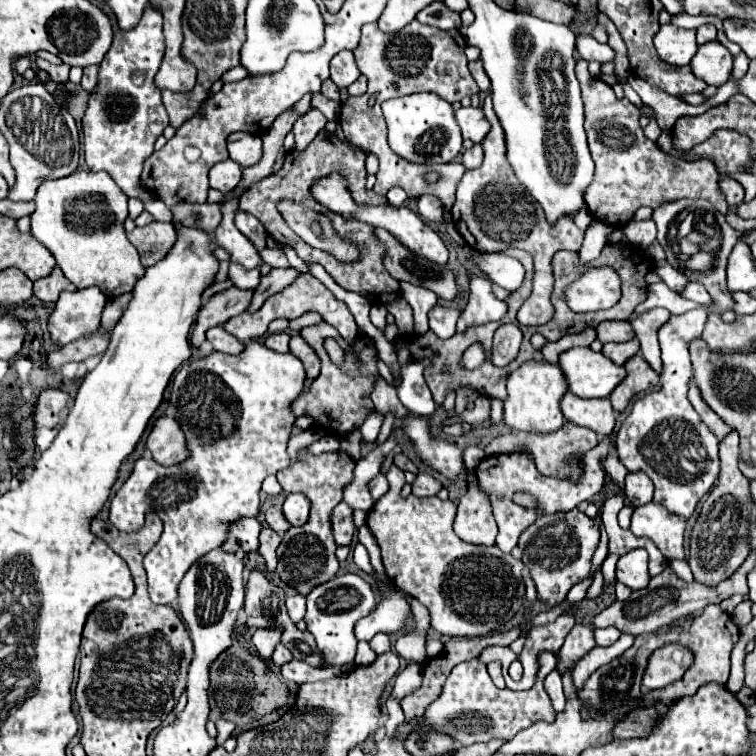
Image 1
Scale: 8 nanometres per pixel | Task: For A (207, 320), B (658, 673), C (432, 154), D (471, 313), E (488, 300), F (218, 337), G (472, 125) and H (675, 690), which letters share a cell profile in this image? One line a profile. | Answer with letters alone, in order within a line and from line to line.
A
B
C
D E
F
G
H

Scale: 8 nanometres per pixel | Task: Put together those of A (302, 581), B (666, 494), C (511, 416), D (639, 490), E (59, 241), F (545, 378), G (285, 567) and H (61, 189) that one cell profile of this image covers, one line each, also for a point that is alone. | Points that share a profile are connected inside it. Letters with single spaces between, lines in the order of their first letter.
A G
B
C F
D
E H

